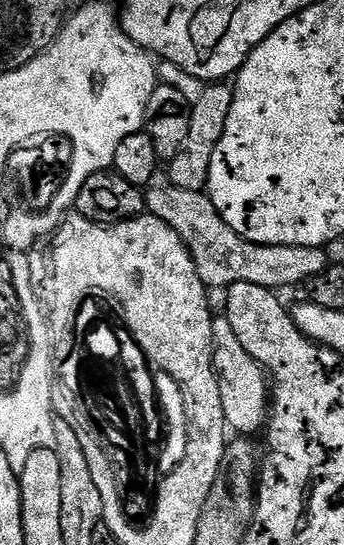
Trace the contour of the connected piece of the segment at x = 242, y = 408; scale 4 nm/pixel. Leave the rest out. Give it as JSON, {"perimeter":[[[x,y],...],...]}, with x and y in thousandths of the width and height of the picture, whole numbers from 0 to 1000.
{"perimeter":[[[660,580],[616,585],[622,640],[616,659],[634,690],[634,714],[645,723],[645,750],[657,756],[666,791],[698,800],[733,800],[744,787],[770,780],[785,758],[785,695],[756,668],[721,651],[715,639],[692,631],[680,602],[669,602]]]}

